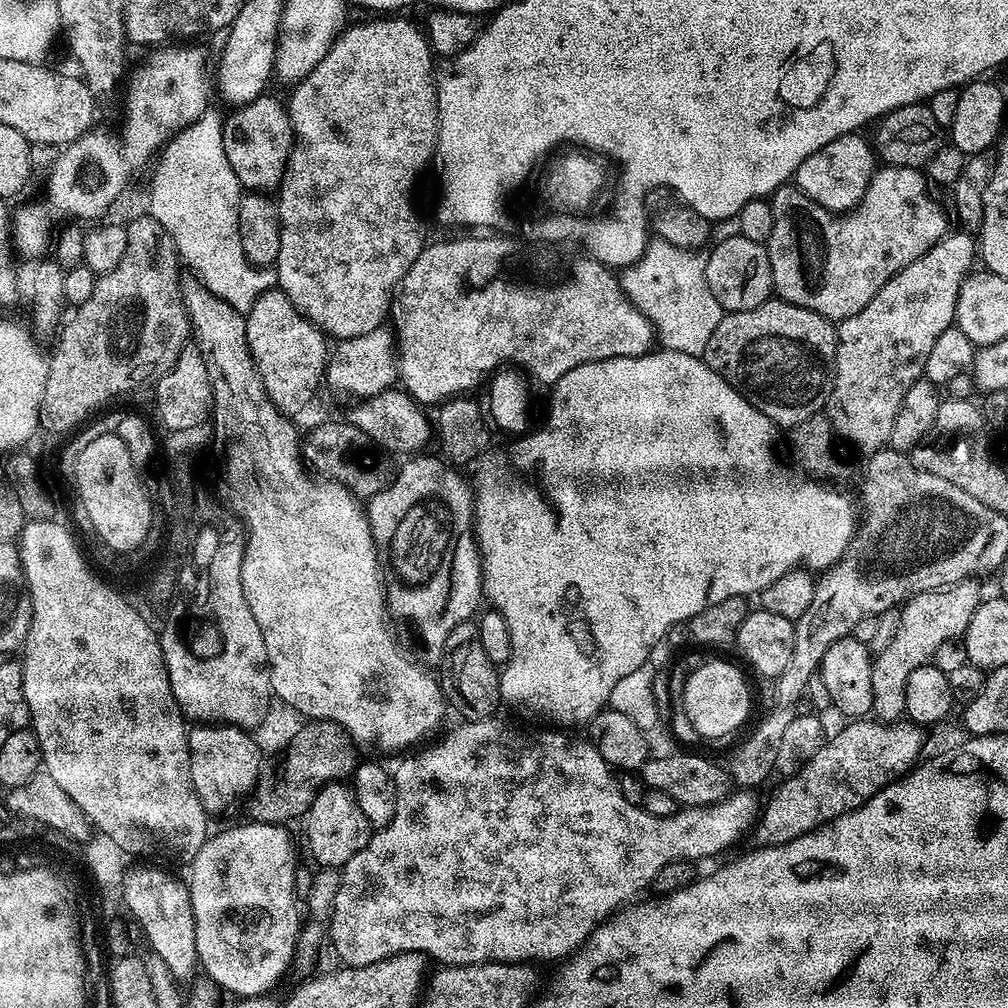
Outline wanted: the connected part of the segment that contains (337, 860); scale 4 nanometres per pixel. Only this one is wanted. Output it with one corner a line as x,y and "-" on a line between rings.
333,782
319,789
314,802
308,807
308,815
303,817
302,824
305,834
308,835
308,852
317,860
316,864
321,869
343,869
344,864
350,862
350,858
354,858
354,854
358,854
358,850
362,850
368,844
368,839
372,837
374,831
372,825
368,823
366,814
362,814
362,810
358,807
351,787
344,782

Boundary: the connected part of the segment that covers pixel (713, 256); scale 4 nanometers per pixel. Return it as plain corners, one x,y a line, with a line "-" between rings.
731,235
718,241
712,253
707,253
706,282
710,286
710,294
718,298
725,313
754,310
765,304
774,292
768,249
758,242
750,242
750,238
745,236

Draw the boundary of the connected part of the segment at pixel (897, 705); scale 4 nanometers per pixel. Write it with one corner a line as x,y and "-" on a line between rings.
961,580
959,584
937,588
935,592
923,592
899,609
898,632
887,646
875,653
872,662
871,715
875,719
885,722
901,719
906,713
906,678
910,678
910,673
918,670
918,666
929,663
942,642
963,637
966,626
970,626
970,618
974,618
974,610
982,602
979,586
972,583
976,582

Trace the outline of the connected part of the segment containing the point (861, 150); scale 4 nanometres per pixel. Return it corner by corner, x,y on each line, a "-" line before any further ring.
860,134
839,136
834,138
834,142
826,142
822,150
814,150
814,154
810,154
810,158
806,158
802,166
798,166
794,184
829,212
842,214
859,204
877,167
878,160
869,141
867,144

